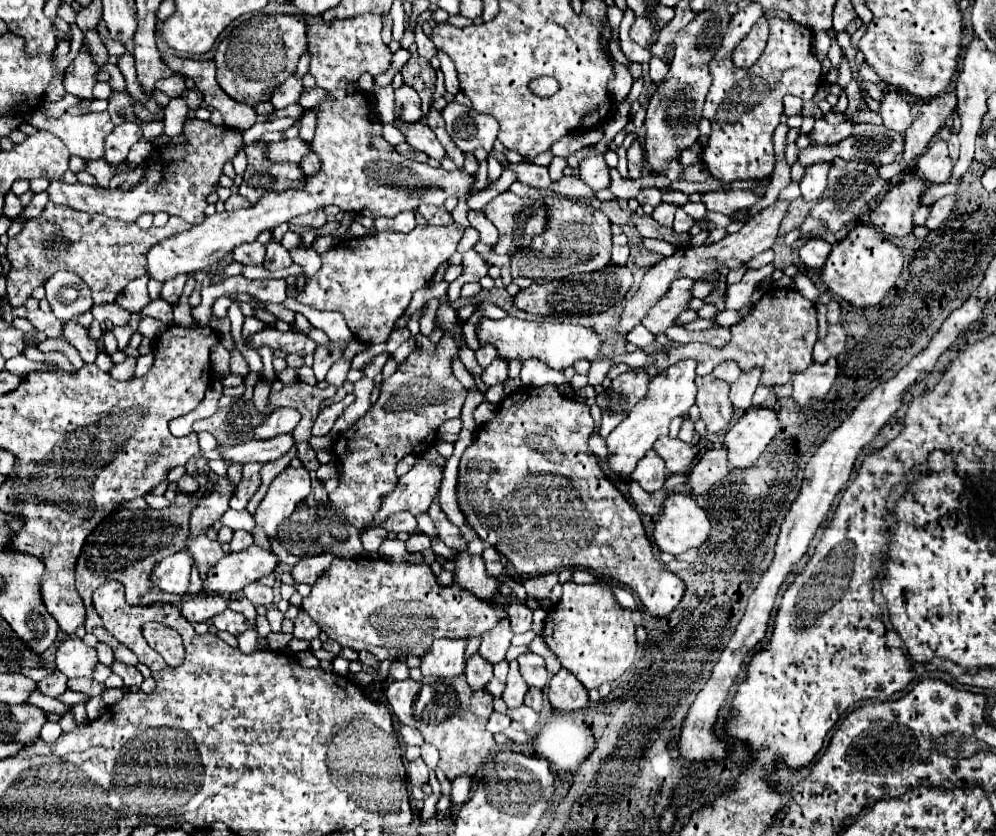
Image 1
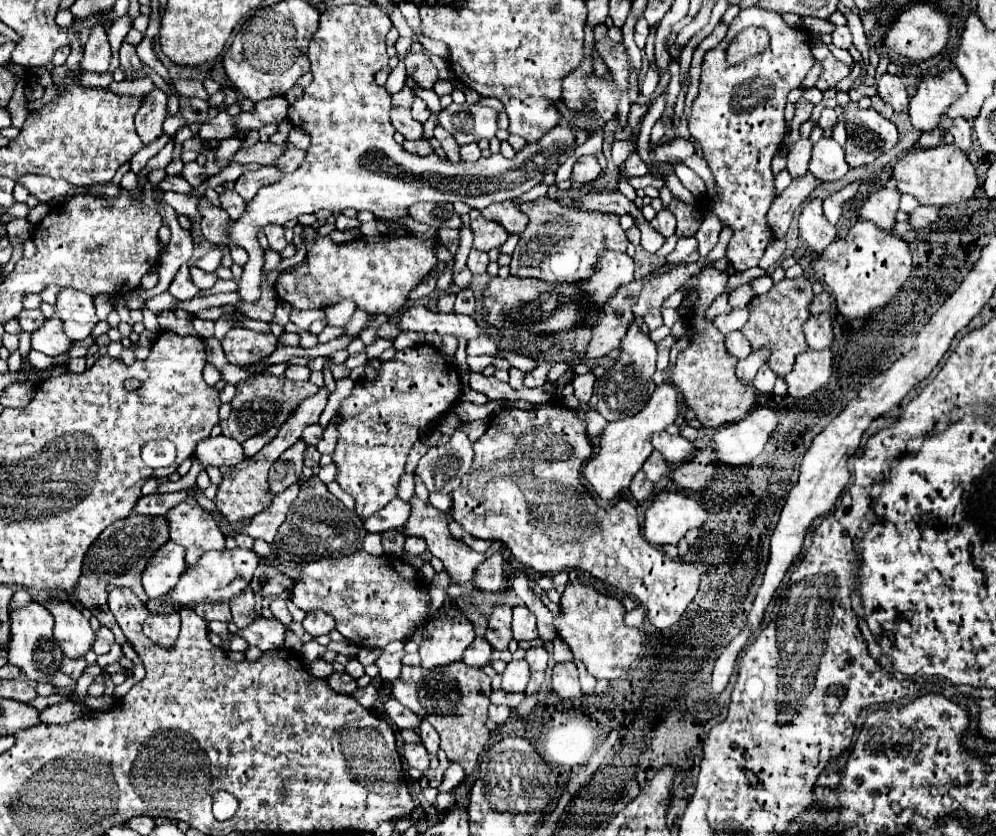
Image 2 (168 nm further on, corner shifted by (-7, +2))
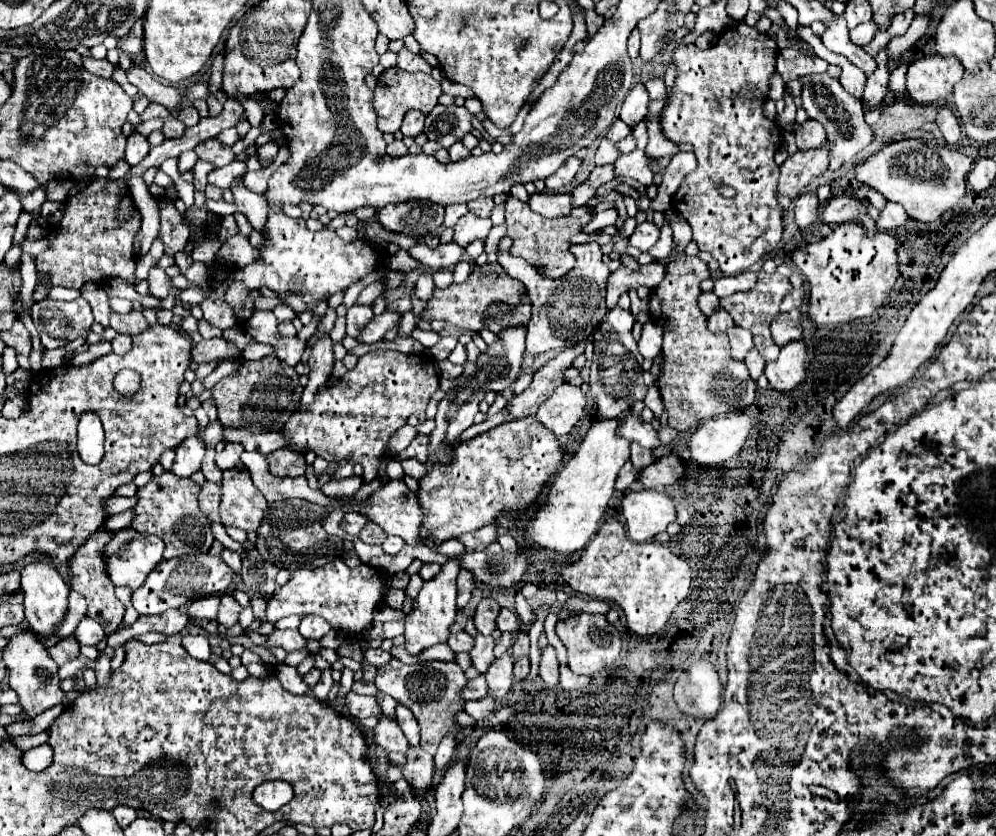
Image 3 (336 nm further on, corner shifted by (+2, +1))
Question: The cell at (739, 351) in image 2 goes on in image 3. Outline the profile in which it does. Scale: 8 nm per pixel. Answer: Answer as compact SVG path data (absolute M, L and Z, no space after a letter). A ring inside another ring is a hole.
M718 307L718 311L714 311L710 317L708 317L708 327L712 331L726 331L728 325L732 325L732 317L722 309Z

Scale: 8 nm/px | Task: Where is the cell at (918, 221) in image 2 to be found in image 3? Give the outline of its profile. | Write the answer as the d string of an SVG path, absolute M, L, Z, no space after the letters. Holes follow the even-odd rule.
M886 203L884 209L880 211L880 217L876 219L876 229L878 231L890 231L890 229L898 229L900 225L904 225L908 221L904 209L898 203Z

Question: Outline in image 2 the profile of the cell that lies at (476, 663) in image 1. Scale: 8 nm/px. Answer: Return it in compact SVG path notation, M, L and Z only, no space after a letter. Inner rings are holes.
M477 638L465 652L463 656L463 662L471 668L483 668L487 664L491 664L491 646L485 638Z

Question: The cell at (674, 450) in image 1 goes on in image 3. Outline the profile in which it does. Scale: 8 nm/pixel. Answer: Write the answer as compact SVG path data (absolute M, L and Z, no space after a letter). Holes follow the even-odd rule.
M626 409L618 419L620 419L620 425L618 425L620 437L626 437L628 441L638 441L646 449L662 447L662 443L658 441L656 429L640 415L636 415L632 409Z

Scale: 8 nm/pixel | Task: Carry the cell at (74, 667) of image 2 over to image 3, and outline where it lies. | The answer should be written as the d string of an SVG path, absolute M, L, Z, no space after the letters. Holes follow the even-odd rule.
M76 635L60 639L54 647L48 649L48 655L56 661L56 665L64 665L66 661L74 661L80 655L80 645Z

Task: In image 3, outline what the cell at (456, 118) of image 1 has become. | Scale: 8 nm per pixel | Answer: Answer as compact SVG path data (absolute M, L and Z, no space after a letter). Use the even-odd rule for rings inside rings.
M436 105L428 115L424 123L424 135L430 141L440 143L444 149L460 141L470 129L472 129L472 115L466 111L466 107L458 105Z

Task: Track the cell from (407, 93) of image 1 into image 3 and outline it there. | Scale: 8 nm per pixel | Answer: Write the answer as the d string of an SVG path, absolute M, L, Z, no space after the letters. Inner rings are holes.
M410 109L410 113L406 113L406 117L402 121L400 133L404 137L416 137L416 135L422 133L422 127L424 127L424 113L416 111L416 109Z

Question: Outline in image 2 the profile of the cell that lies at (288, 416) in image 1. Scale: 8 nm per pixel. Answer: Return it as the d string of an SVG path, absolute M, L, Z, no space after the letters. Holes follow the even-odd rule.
M271 428L271 430L267 430L267 432L261 432L261 434L245 440L243 450L247 452L247 456L255 456L255 454L257 454L267 442L271 442L275 436L277 436L277 428Z

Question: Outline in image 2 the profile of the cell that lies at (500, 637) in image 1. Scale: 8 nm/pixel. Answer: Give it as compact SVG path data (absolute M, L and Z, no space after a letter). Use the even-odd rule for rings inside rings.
M495 606L489 616L485 638L493 646L493 650L507 650L511 642L511 606Z

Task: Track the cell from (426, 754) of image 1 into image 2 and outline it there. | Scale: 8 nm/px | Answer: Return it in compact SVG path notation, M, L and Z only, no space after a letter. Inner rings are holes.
M425 720L421 722L421 740L423 740L423 746L427 748L429 754L437 754L437 752L439 752L439 734L437 734L437 730L435 730L431 724L427 724Z

